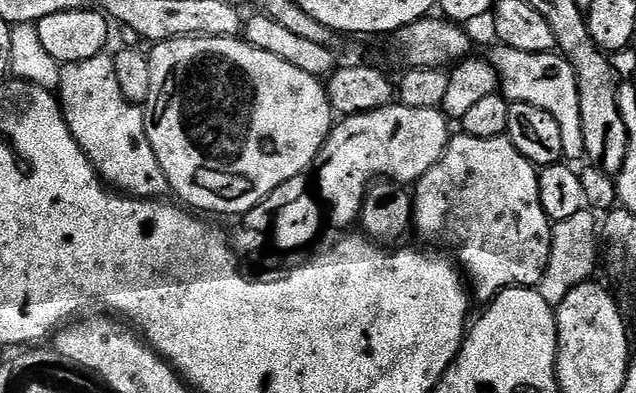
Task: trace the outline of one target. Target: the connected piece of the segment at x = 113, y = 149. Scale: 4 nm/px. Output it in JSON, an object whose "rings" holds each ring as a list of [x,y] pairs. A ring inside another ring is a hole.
{"rings":[[[101,54],[86,58],[86,62],[66,64],[60,70],[60,87],[58,99],[64,110],[70,134],[78,142],[93,168],[100,173],[101,180],[121,193],[137,198],[160,198],[169,191],[168,179],[148,141],[144,125],[145,109],[139,104],[132,104],[118,90],[118,78],[114,78],[112,56]]]}

